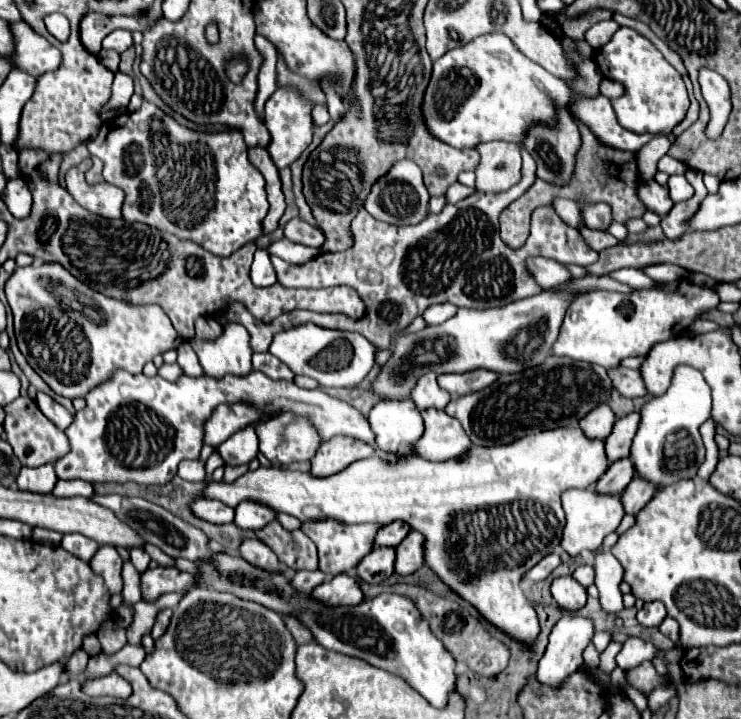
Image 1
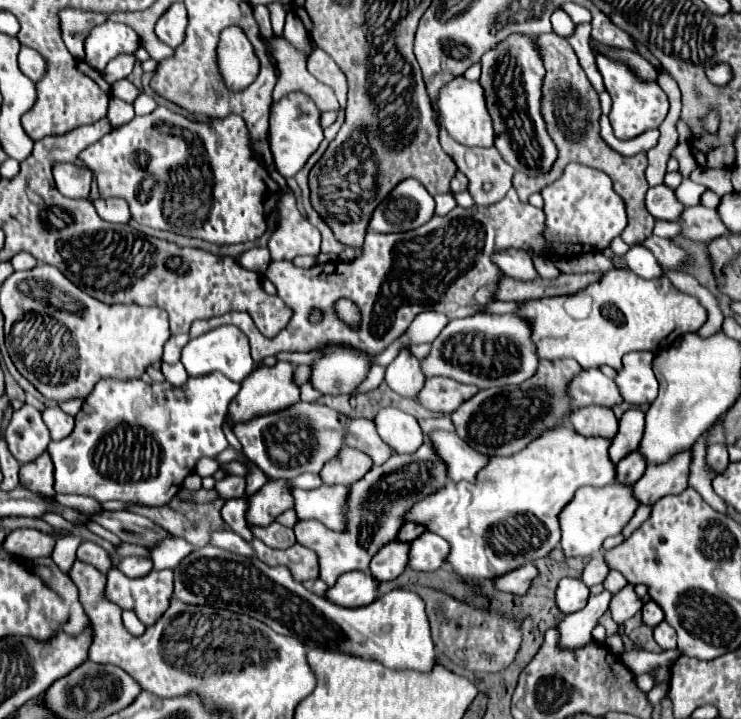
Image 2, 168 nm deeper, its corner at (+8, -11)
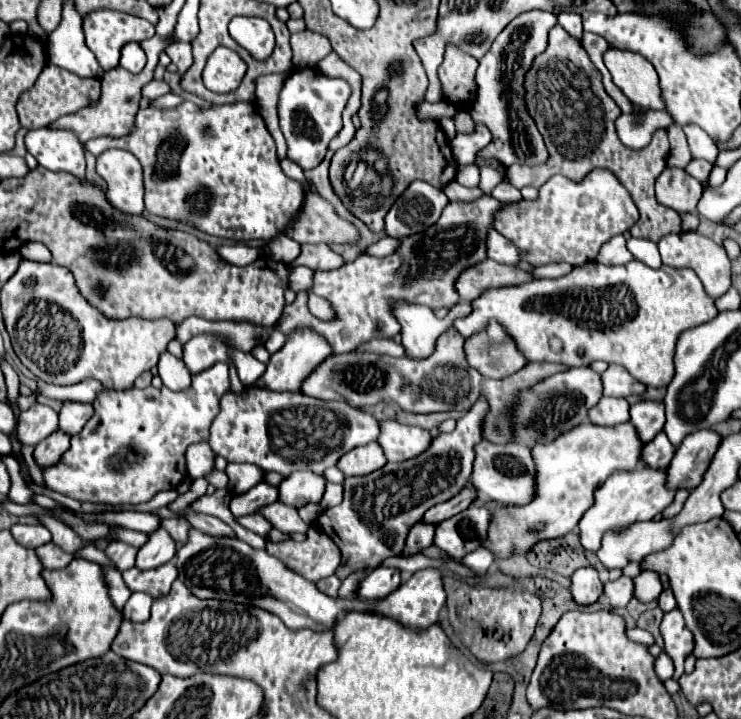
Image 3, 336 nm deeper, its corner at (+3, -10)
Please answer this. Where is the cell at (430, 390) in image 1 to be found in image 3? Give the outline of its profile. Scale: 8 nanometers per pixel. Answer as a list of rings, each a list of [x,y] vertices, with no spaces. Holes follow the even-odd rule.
[[[459,302],[443,320],[439,320],[435,318],[433,310],[425,306],[397,304],[393,312],[401,324],[401,344],[405,348],[405,356],[413,360],[429,358],[433,354],[437,338],[453,324],[453,320],[471,314],[469,306],[469,302]]]

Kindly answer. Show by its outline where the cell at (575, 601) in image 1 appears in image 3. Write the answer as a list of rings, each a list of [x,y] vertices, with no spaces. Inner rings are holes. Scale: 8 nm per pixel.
[[[579,568],[573,576],[571,576],[571,596],[577,604],[587,606],[597,602],[597,598],[603,594],[603,584],[597,576],[595,568]]]

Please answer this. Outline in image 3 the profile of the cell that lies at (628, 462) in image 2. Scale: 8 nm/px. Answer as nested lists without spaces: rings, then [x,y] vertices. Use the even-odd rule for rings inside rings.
[[[659,432],[649,444],[643,446],[643,450],[641,450],[641,460],[643,460],[649,468],[661,470],[661,468],[667,468],[667,466],[669,466],[673,452],[675,452],[675,448],[669,446],[669,440],[665,438],[665,434]]]

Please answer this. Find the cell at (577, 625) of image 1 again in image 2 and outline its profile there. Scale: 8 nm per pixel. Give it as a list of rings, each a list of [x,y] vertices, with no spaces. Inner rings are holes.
[[[602,591],[600,595],[590,595],[588,605],[582,611],[568,615],[560,625],[560,647],[582,647],[592,641],[592,629],[598,619],[608,611],[608,603],[612,599],[610,591]]]

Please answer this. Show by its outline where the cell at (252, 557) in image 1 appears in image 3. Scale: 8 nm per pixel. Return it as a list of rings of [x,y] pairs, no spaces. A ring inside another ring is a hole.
[[[189,512],[187,514],[187,520],[193,524],[193,528],[209,534],[209,536],[217,536],[217,538],[235,538],[235,532],[219,518],[215,516],[205,516],[205,514],[195,514],[195,512]]]

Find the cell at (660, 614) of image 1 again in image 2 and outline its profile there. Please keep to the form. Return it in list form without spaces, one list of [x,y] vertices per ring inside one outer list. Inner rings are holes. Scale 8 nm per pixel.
[[[652,599],[644,603],[642,607],[642,617],[644,617],[644,623],[650,625],[650,627],[656,627],[660,621],[664,621],[664,611],[658,607],[658,603],[654,603]]]

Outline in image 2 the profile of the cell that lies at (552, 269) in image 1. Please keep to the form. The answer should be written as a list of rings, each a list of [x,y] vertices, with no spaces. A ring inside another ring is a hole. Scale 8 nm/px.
[[[502,249],[498,253],[492,253],[492,261],[496,263],[496,267],[500,267],[500,271],[512,279],[522,279],[522,281],[530,281],[536,279],[538,273],[532,265],[532,257],[526,251],[520,249]]]

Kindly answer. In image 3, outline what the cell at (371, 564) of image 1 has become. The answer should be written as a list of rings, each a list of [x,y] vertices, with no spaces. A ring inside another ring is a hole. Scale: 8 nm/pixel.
[[[425,522],[415,524],[409,530],[407,544],[405,544],[401,556],[413,556],[413,554],[419,554],[421,550],[429,548],[431,542],[433,542],[433,530],[435,530],[435,526],[425,526]]]

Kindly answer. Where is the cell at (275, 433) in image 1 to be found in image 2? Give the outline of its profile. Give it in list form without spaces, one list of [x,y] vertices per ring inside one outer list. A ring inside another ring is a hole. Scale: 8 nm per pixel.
[[[298,401],[276,413],[258,415],[238,423],[234,435],[242,445],[242,453],[272,479],[292,479],[302,473],[320,473],[324,463],[332,459],[346,443],[346,427],[350,417],[320,403]]]

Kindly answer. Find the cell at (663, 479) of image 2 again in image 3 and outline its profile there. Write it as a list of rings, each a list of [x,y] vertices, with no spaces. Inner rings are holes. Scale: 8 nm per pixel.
[[[711,430],[689,434],[689,438],[685,438],[675,450],[675,456],[667,468],[665,486],[669,486],[669,490],[695,490],[695,486],[701,484],[719,442],[721,436]]]

